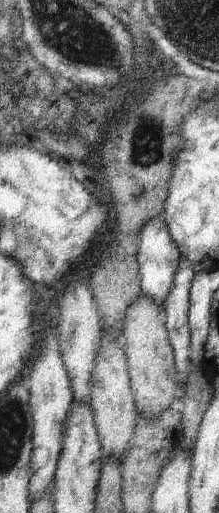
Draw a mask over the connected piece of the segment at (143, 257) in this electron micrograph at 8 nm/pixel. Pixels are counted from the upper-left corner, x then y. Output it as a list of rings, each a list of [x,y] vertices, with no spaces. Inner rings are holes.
[[[163,216],[156,217],[151,222],[148,222],[142,228],[139,238],[138,263],[140,264],[142,292],[161,306],[161,310],[164,310],[163,304],[168,296],[172,294],[176,274],[180,271],[180,260],[182,259],[180,248],[174,242]]]

